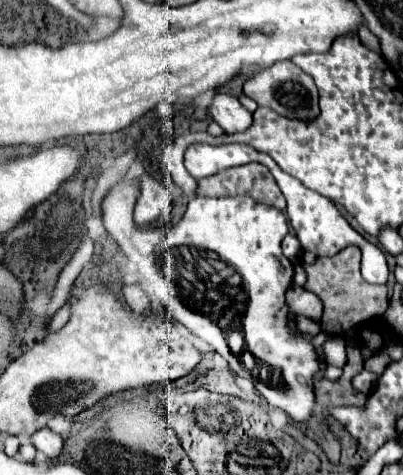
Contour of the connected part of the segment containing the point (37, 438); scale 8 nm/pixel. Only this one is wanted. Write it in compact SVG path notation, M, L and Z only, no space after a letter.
M40 428L40 430L36 430L32 436L30 436L30 440L32 440L32 444L36 446L36 450L40 450L40 452L44 452L48 458L56 458L60 452L62 452L62 446L64 446L64 440L56 434L56 432L52 432L50 428Z

